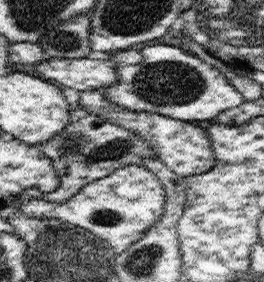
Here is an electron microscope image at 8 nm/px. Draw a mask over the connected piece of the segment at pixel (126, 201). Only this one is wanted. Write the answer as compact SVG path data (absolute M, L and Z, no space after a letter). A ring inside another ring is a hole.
M126 165L107 177L88 183L64 202L31 198L17 208L27 217L50 217L87 229L109 243L117 256L125 253L161 219L165 200L163 184L152 171L143 165Z

